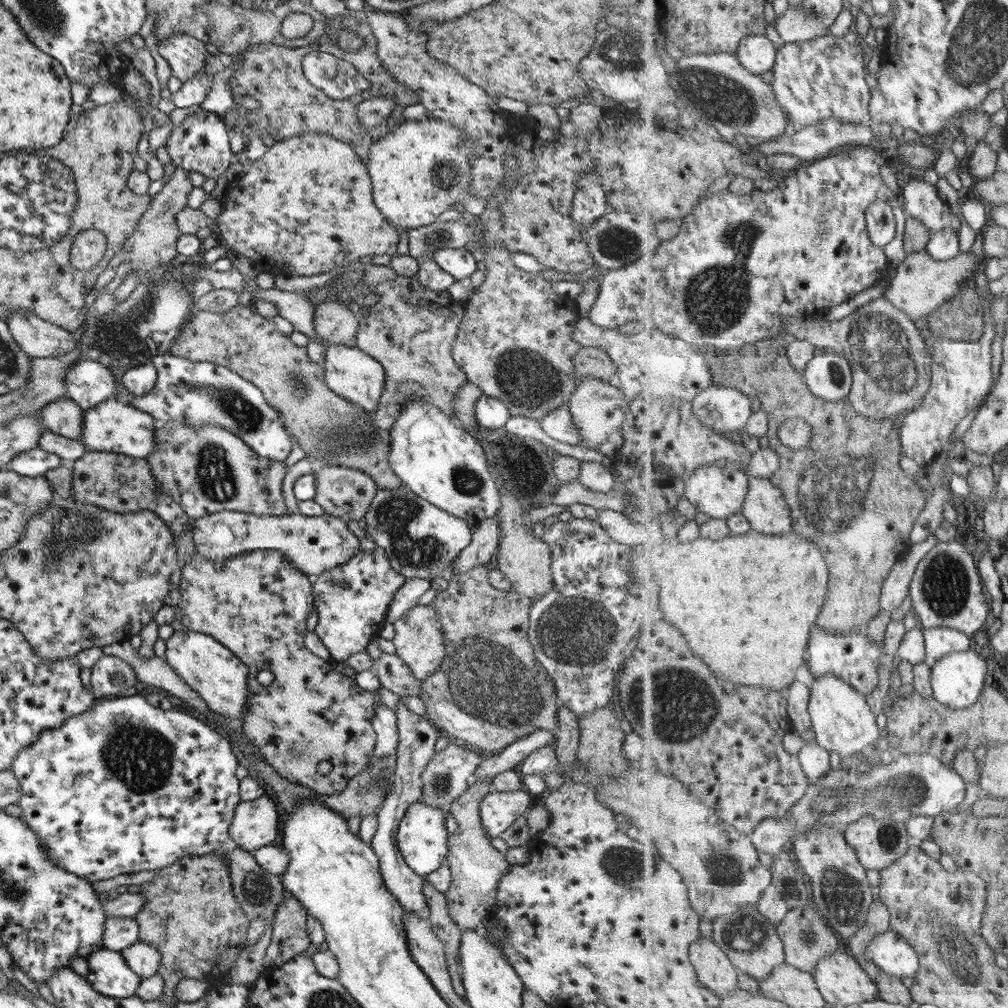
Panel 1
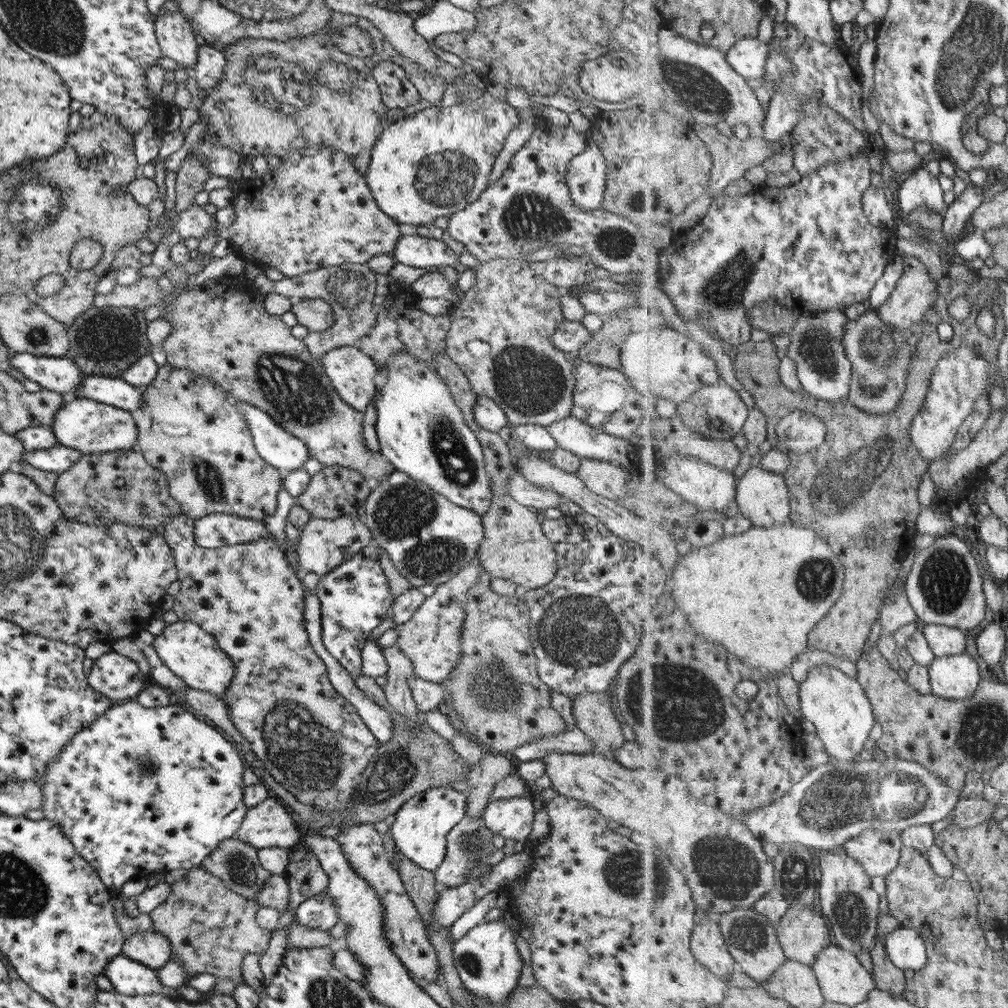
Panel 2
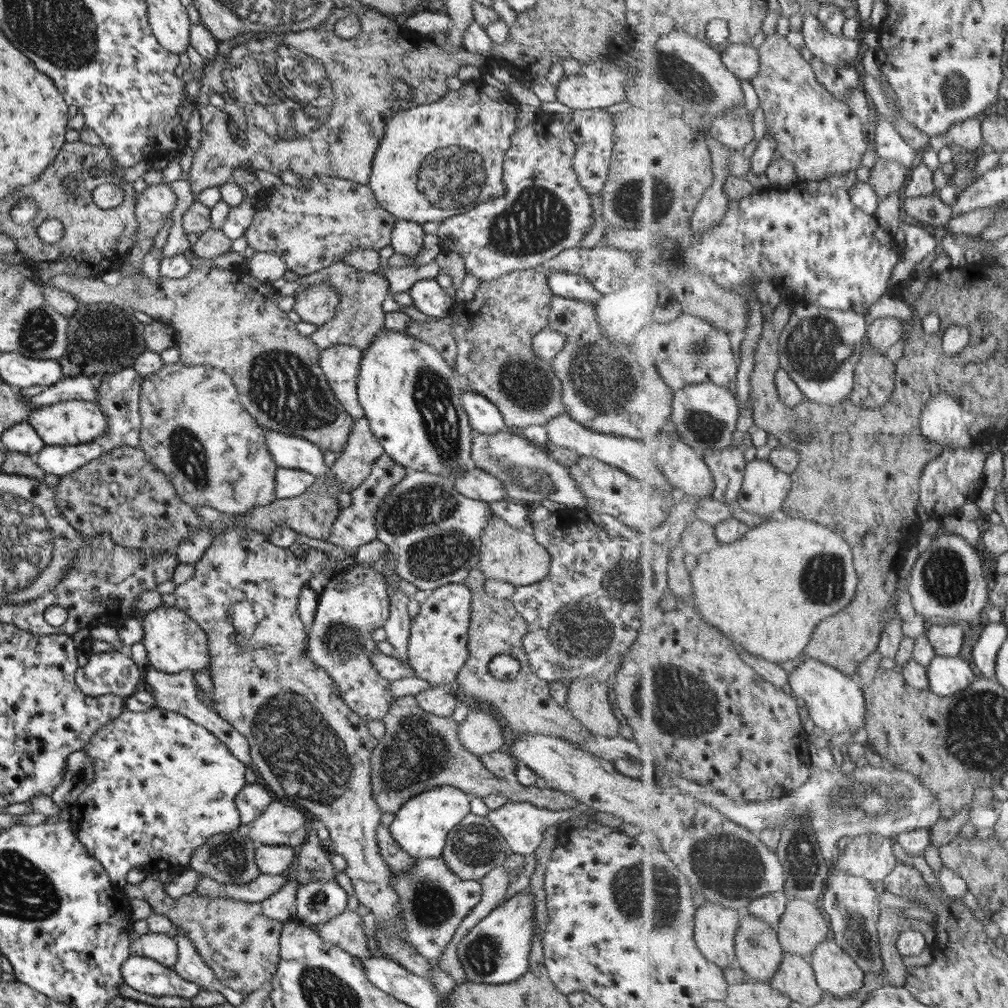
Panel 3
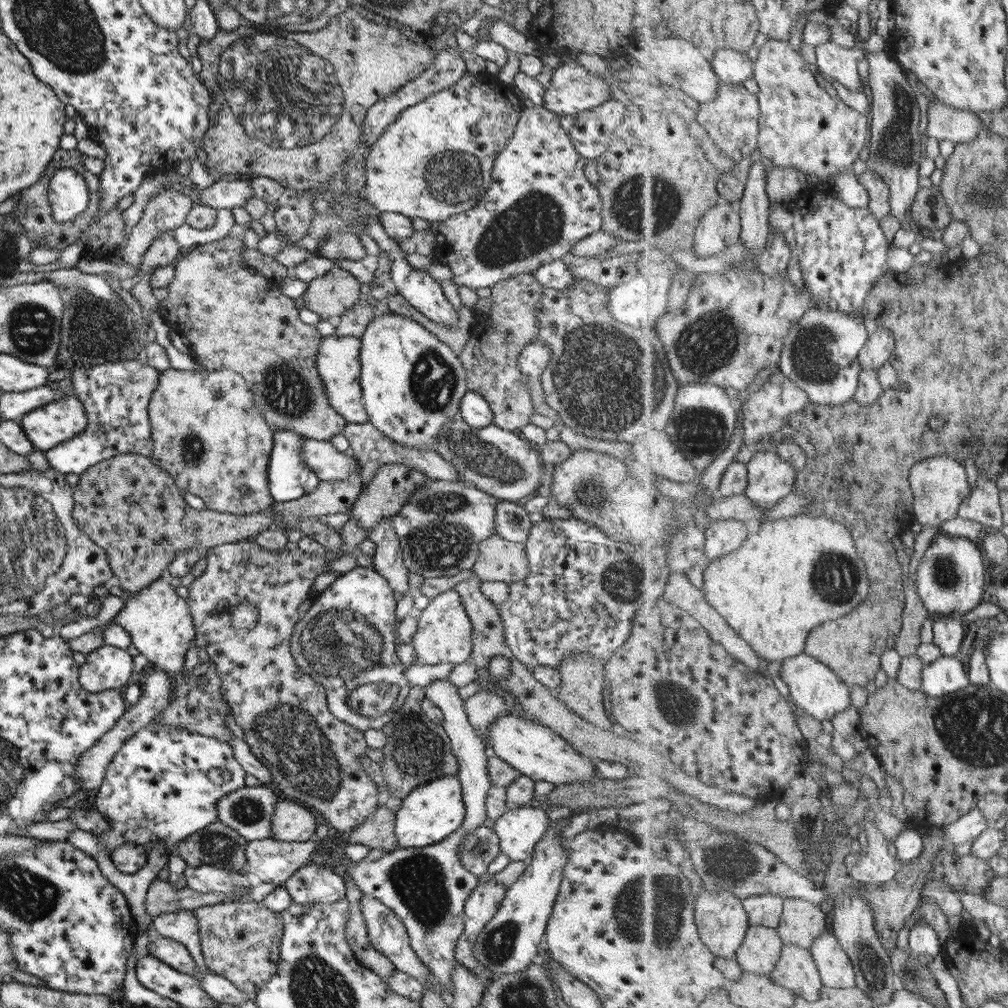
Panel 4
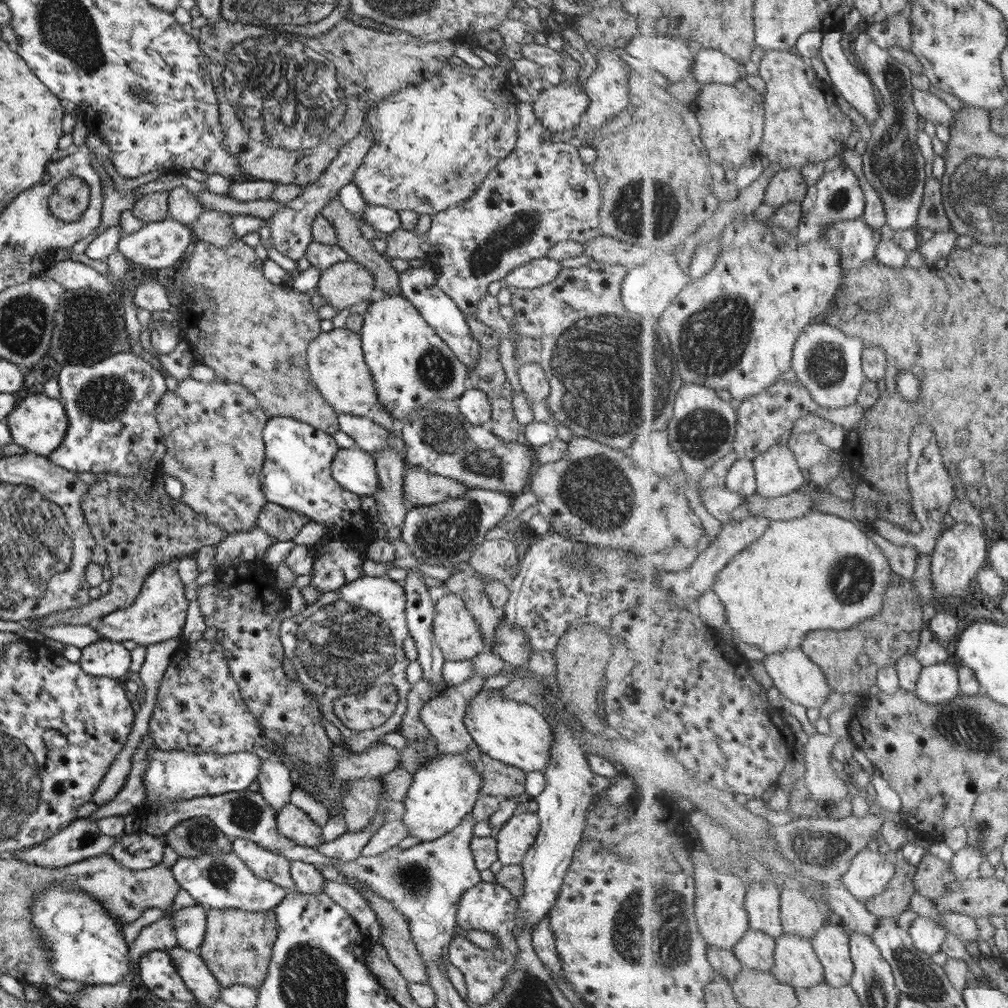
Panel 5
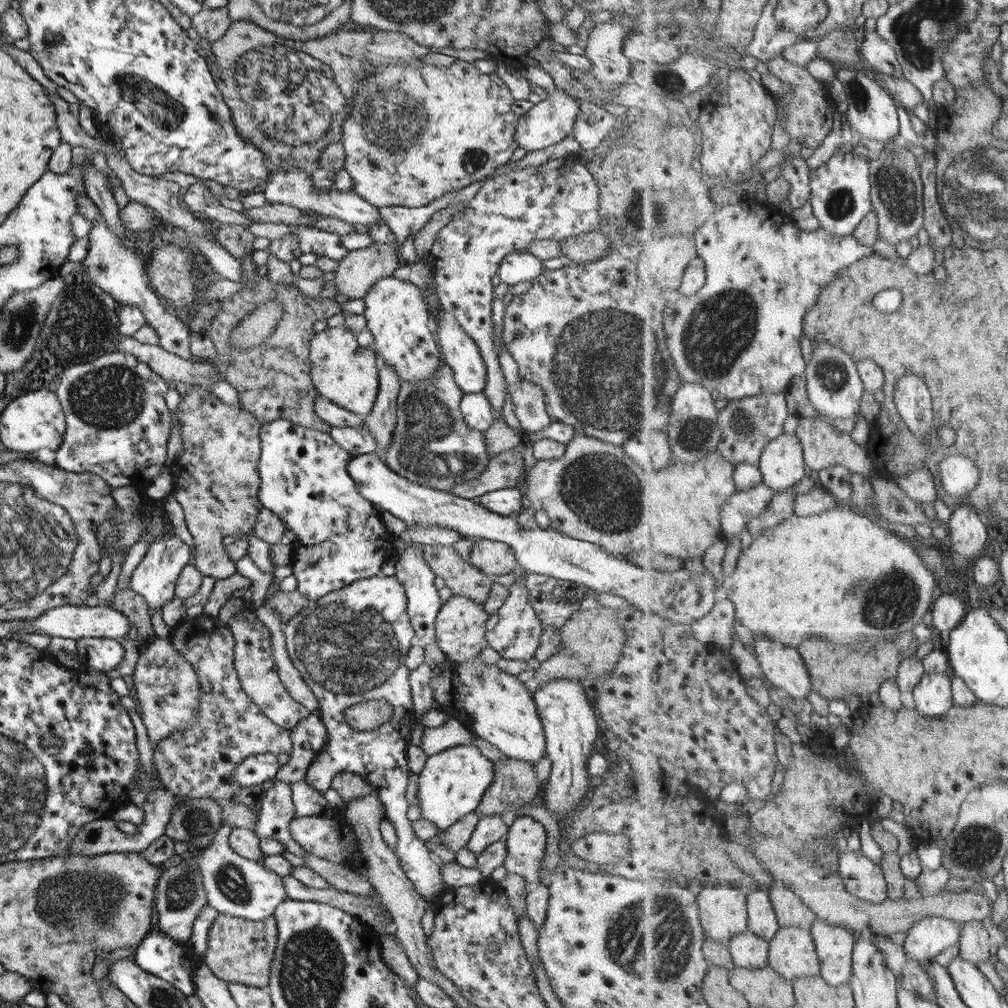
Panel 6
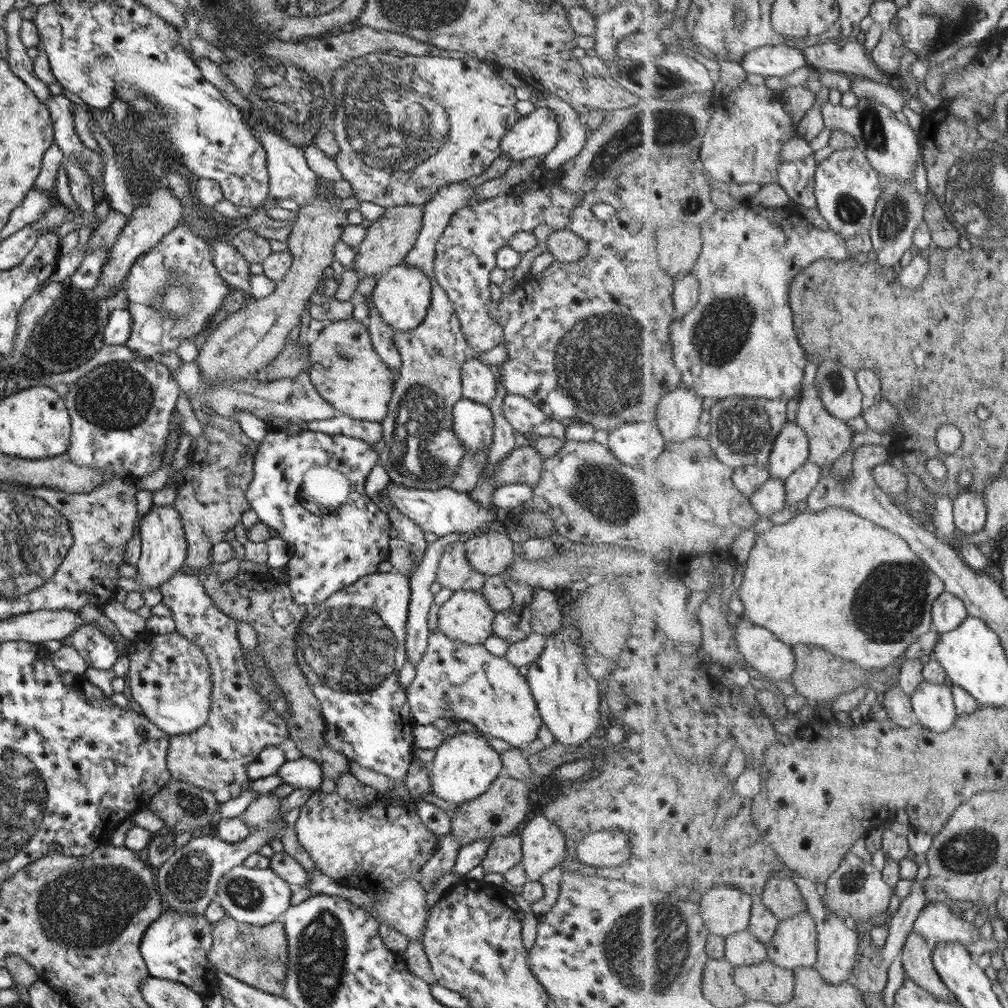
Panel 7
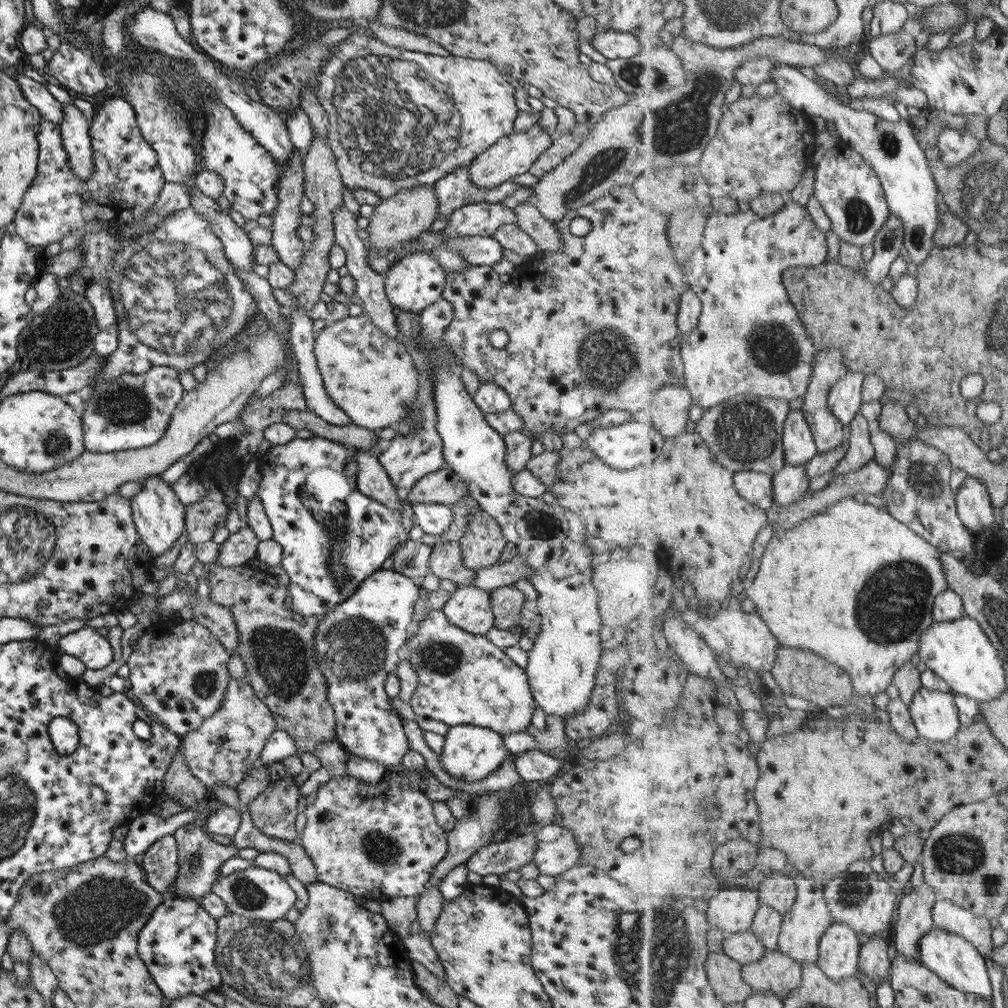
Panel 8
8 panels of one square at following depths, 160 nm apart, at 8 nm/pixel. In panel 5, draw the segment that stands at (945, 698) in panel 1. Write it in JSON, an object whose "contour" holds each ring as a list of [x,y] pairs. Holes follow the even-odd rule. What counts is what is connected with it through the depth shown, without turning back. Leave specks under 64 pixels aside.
{"contour":[[[935,664],[924,667],[915,694],[927,704],[943,704],[960,695],[959,665]]]}

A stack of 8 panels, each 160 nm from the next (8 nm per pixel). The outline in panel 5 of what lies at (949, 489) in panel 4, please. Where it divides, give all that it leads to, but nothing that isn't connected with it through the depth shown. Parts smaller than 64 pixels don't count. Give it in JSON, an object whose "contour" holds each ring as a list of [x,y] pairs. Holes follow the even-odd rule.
{"contour":[[[927,422],[917,423],[914,426],[914,432],[911,437],[911,458],[908,460],[908,482],[911,488],[909,503],[913,506],[913,512],[918,516],[918,522],[921,524],[919,532],[906,533],[898,525],[889,523],[886,520],[873,520],[871,525],[875,529],[878,539],[883,539],[898,545],[910,545],[919,552],[919,554],[932,555],[936,549],[936,544],[945,532],[943,516],[949,512],[951,502],[955,500],[953,491],[953,480],[943,464],[943,458],[939,453],[939,442],[933,432],[933,428]]]}

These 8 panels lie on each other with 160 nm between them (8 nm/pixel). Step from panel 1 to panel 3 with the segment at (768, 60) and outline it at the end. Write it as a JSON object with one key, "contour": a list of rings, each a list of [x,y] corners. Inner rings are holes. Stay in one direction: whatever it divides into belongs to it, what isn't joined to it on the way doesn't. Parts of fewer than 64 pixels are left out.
{"contour":[[[735,43],[729,45],[727,50],[722,53],[722,59],[725,66],[739,80],[748,80],[751,82],[760,71],[760,51],[754,48],[750,43]]]}

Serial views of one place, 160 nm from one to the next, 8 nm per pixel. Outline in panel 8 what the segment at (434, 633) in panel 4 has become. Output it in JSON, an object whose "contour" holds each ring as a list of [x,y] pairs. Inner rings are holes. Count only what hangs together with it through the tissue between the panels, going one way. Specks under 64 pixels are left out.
{"contour":[[[471,585],[457,586],[441,610],[451,626],[469,634],[483,636],[493,627],[490,593]]]}

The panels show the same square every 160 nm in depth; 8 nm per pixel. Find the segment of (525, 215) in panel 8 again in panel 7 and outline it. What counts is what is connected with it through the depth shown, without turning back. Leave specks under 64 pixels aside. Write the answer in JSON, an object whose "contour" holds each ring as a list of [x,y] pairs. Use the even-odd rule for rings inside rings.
{"contour":[[[565,228],[556,230],[547,237],[546,250],[555,260],[568,263],[580,259],[587,247],[580,236]]]}

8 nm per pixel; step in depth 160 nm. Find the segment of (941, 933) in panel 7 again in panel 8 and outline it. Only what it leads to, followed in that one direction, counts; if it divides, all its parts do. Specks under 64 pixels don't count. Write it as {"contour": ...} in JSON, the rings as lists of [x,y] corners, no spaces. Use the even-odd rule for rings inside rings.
{"contour":[[[939,897],[934,905],[934,927],[961,935],[985,956],[990,956],[994,952],[994,928],[990,918],[978,916],[949,899]]]}

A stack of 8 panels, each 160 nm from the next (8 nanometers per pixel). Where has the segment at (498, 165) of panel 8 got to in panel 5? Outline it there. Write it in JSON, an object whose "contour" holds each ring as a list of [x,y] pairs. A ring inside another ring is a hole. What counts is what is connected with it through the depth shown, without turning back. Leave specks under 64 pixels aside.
{"contour":[[[562,50],[559,53],[562,54],[559,83],[545,85],[534,94],[531,101],[533,114],[539,125],[556,134],[580,125],[584,110],[589,104],[587,95],[575,85],[577,62]]]}

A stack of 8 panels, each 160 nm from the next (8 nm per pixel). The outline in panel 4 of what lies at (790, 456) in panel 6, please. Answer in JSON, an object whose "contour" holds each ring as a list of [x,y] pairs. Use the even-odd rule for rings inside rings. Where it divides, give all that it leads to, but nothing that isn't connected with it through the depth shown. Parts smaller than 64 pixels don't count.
{"contour":[[[777,451],[755,452],[748,462],[750,484],[745,495],[758,507],[770,508],[796,488],[799,472]]]}

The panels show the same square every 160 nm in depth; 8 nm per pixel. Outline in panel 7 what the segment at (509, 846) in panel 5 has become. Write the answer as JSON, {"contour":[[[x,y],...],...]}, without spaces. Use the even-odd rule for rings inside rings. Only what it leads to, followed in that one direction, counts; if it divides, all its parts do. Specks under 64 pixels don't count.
{"contour":[[[536,815],[527,821],[519,832],[523,867],[529,881],[537,881],[544,872],[562,865],[565,850],[565,837],[553,822],[543,815]]]}

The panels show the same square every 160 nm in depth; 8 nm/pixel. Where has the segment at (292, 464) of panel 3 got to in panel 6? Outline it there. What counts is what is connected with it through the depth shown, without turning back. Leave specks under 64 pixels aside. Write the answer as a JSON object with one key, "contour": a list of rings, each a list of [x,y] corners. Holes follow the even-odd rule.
{"contour":[[[375,452],[367,454],[356,454],[352,456],[346,466],[349,476],[353,479],[359,494],[372,502],[375,507],[386,510],[389,514],[396,516],[406,525],[412,526],[444,526],[449,530],[454,530],[465,536],[475,536],[480,539],[492,540],[495,542],[503,542],[512,548],[514,559],[517,567],[520,567],[526,573],[542,574],[557,580],[565,580],[567,582],[575,582],[583,584],[592,590],[598,592],[606,592],[612,595],[620,596],[625,606],[632,607],[637,611],[657,611],[659,617],[665,619],[670,618],[671,622],[679,625],[693,625],[696,621],[703,619],[715,605],[715,578],[706,570],[704,573],[692,574],[689,568],[680,568],[678,572],[661,571],[656,568],[646,569],[639,568],[626,560],[613,558],[610,554],[604,553],[597,545],[592,542],[580,541],[569,538],[561,533],[551,529],[529,529],[523,531],[515,521],[515,515],[501,516],[489,509],[484,509],[482,504],[475,500],[461,498],[455,493],[449,491],[440,491],[430,489],[414,482],[408,481],[406,478],[395,474],[387,468],[381,456]]]}

